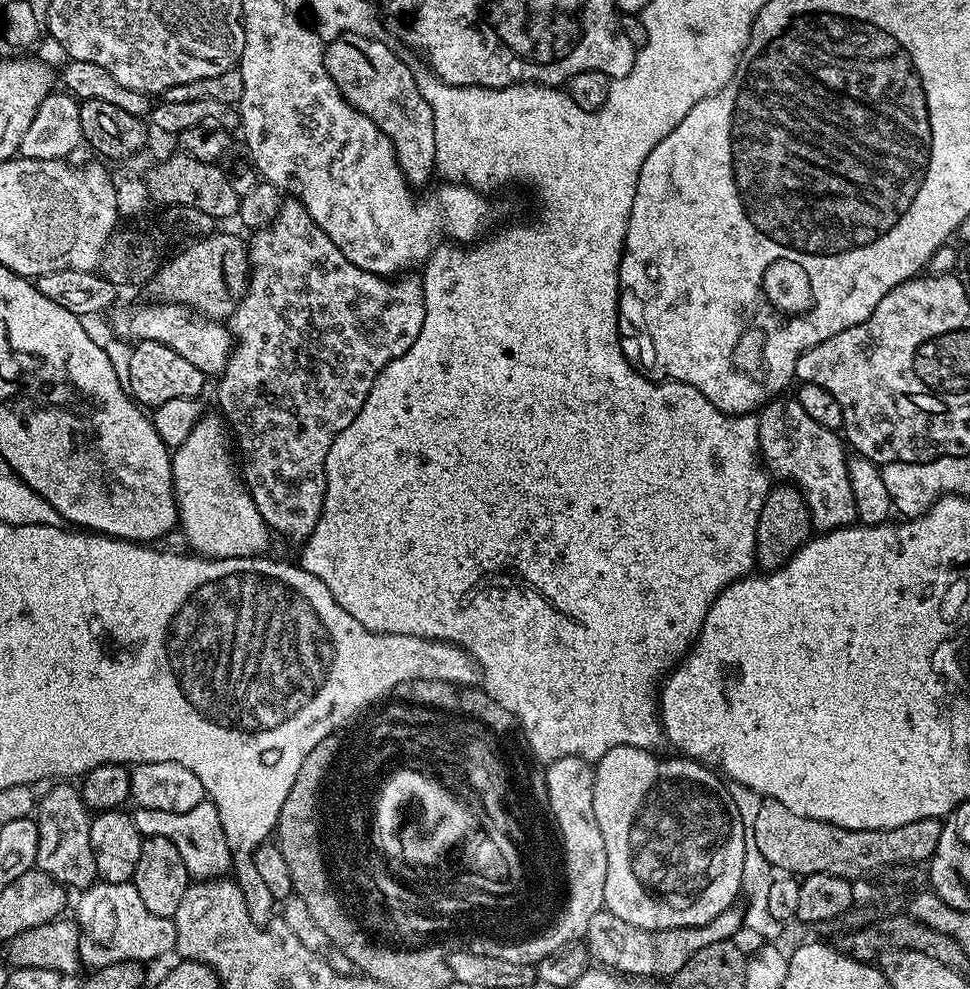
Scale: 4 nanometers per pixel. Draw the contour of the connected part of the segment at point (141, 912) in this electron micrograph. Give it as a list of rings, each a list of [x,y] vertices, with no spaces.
[[[97,882],[79,893],[74,921],[80,931],[79,963],[88,970],[124,963],[127,960],[149,962],[170,953],[176,946],[175,919],[150,914],[135,883]]]

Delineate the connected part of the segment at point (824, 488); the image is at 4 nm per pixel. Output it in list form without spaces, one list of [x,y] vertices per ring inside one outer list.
[[[795,398],[784,399],[769,400],[758,412],[759,459],[763,467],[771,475],[773,472],[777,481],[799,488],[812,515],[813,529],[825,533],[857,523],[848,473],[849,457],[844,456],[845,441],[833,429],[818,426]]]

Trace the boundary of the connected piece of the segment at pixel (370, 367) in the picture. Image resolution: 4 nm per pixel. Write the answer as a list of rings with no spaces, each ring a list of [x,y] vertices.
[[[295,198],[285,199],[280,205],[280,212],[276,219],[267,227],[259,229],[253,236],[256,237],[253,238],[252,244],[250,240],[247,245],[250,265],[248,291],[244,293],[244,297],[240,299],[240,305],[233,310],[230,317],[230,331],[234,347],[228,358],[228,364],[218,377],[220,389],[217,390],[216,396],[220,399],[221,410],[219,409],[219,411],[222,413],[223,419],[230,425],[235,443],[238,445],[244,483],[247,484],[248,492],[252,496],[252,501],[258,506],[262,518],[275,535],[277,532],[278,535],[285,536],[288,540],[303,542],[308,539],[322,514],[324,495],[328,485],[326,454],[330,454],[330,446],[334,442],[334,438],[342,430],[346,430],[346,426],[350,426],[354,422],[354,418],[362,410],[364,403],[368,401],[368,392],[374,386],[380,371],[394,358],[406,354],[406,350],[410,350],[410,346],[414,346],[414,338],[418,338],[418,334],[422,330],[424,285],[419,275],[408,276],[412,274],[404,274],[391,280],[376,276],[373,272],[364,272],[358,266],[351,264],[342,254],[342,250],[338,250],[338,246],[334,246],[334,242],[330,242],[327,234],[316,225],[310,218],[308,211]]]

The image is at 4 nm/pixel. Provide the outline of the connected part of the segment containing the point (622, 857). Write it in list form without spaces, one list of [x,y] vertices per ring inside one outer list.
[[[618,746],[595,761],[595,814],[602,830],[602,842],[606,842],[604,908],[607,911],[613,912],[618,918],[622,918],[622,922],[630,922],[630,926],[638,926],[647,932],[674,930],[675,928],[697,928],[703,924],[708,924],[714,918],[718,918],[718,914],[722,914],[727,908],[733,907],[737,903],[736,895],[738,897],[741,895],[742,866],[744,865],[744,855],[746,854],[742,818],[738,818],[738,806],[734,806],[732,793],[726,787],[725,781],[711,767],[705,766],[703,763],[691,758],[663,760],[662,757],[656,755],[660,754],[647,748]]]

